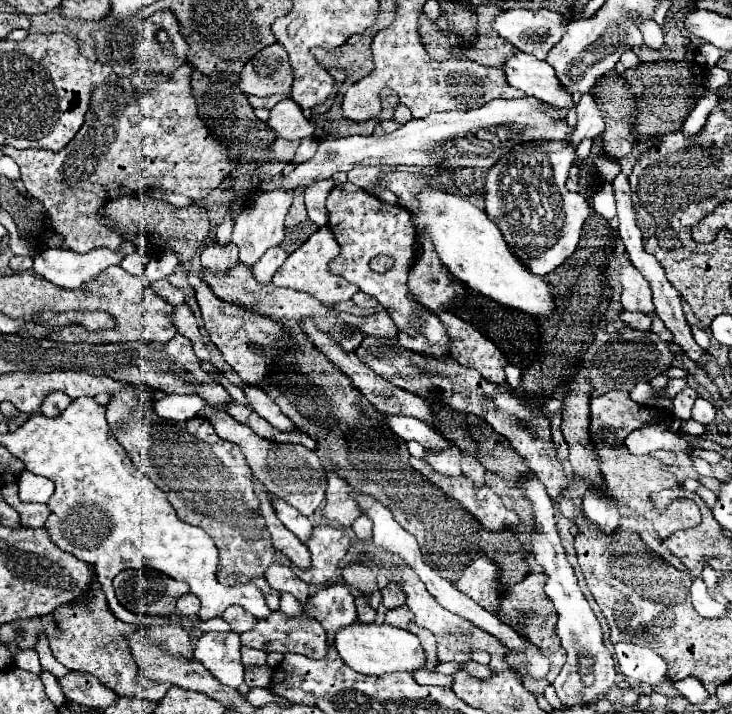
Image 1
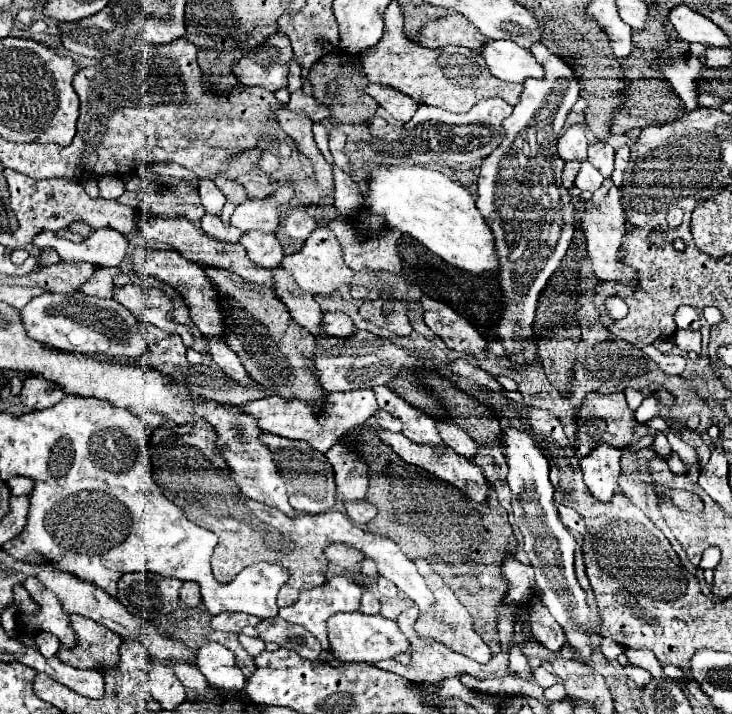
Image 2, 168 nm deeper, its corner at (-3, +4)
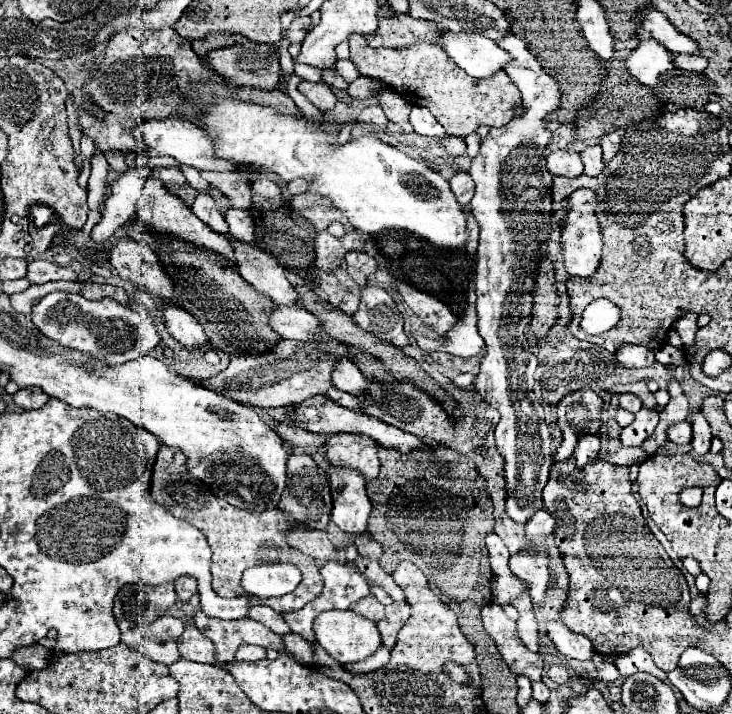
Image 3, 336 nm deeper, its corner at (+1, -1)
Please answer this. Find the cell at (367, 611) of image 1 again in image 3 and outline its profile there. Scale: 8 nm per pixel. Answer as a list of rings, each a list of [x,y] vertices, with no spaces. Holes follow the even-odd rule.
[[[369,595],[369,597],[363,597],[363,599],[357,601],[357,603],[353,603],[351,609],[353,609],[355,613],[361,613],[363,617],[375,621],[375,623],[385,617],[385,607],[383,607],[377,599],[373,599],[371,595]]]

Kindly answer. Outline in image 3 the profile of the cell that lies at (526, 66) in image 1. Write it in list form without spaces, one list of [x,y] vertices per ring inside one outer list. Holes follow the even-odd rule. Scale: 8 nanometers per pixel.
[[[443,31],[439,45],[455,65],[477,79],[501,71],[511,59],[509,53],[503,51],[495,41],[481,37],[479,33]]]

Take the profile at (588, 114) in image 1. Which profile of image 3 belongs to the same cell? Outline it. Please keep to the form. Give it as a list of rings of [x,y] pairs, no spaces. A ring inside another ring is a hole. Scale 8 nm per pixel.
[[[553,151],[547,155],[547,169],[553,177],[579,177],[583,173],[583,161],[575,151]]]

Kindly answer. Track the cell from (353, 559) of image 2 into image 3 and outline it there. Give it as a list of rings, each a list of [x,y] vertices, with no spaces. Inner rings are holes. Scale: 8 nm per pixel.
[[[297,525],[287,533],[287,543],[293,549],[297,549],[305,555],[311,555],[319,561],[335,559],[339,555],[339,551],[333,547],[333,543],[329,541],[325,531],[311,531],[311,529]]]

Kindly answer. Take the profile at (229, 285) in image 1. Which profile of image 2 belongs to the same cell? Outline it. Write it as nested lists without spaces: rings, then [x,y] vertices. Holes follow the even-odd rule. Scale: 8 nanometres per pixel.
[[[151,218],[145,226],[145,238],[161,244],[161,246],[169,246],[173,250],[177,250],[183,258],[197,262],[197,264],[209,264],[213,268],[225,268],[227,272],[233,272],[237,276],[241,276],[243,280],[249,280],[253,284],[265,284],[269,288],[273,288],[275,280],[273,280],[273,272],[255,266],[247,254],[245,248],[241,248],[241,244],[221,244],[217,240],[211,240],[203,230],[195,228],[189,220],[185,218]]]

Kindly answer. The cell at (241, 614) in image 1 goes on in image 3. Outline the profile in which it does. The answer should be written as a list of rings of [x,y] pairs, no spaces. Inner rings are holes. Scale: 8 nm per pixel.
[[[197,611],[194,617],[195,626],[215,645],[215,661],[229,663],[235,659],[239,645],[259,645],[265,649],[275,649],[277,653],[285,653],[293,657],[283,641],[281,635],[265,629],[265,625],[251,621],[251,619],[237,619],[237,621],[223,621],[207,617],[203,611]]]

